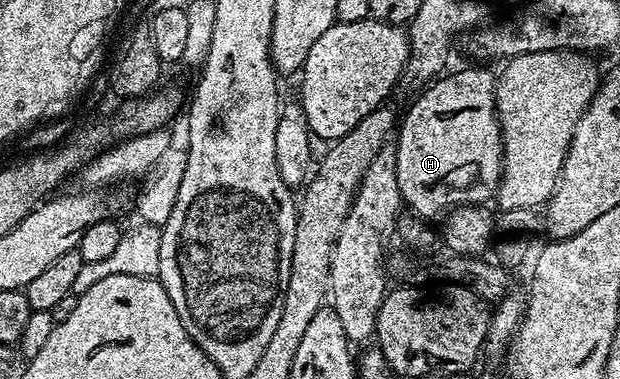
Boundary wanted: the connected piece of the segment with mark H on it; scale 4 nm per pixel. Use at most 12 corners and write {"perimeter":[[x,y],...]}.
{"perimeter":[[425,100],[397,129],[402,203],[487,203],[502,176],[494,100]]}

